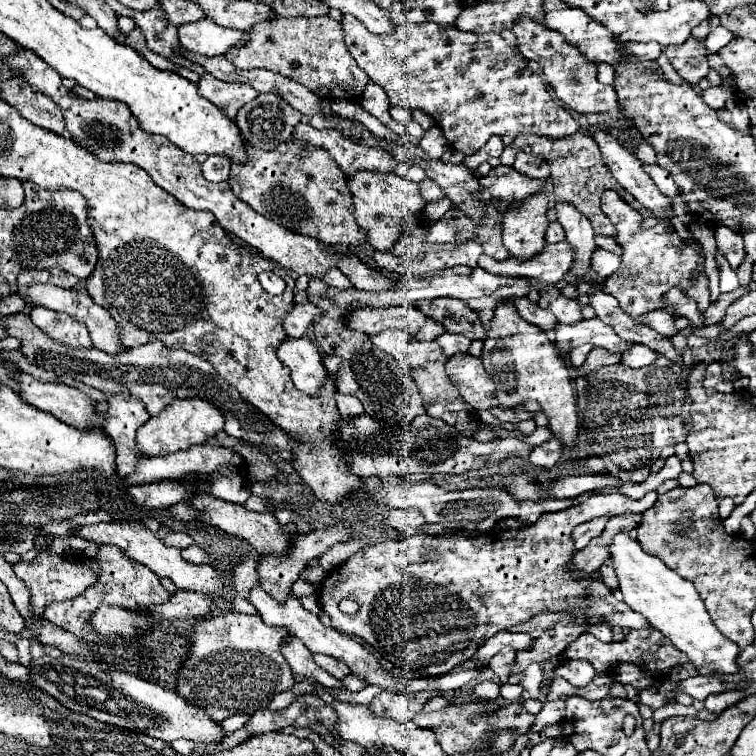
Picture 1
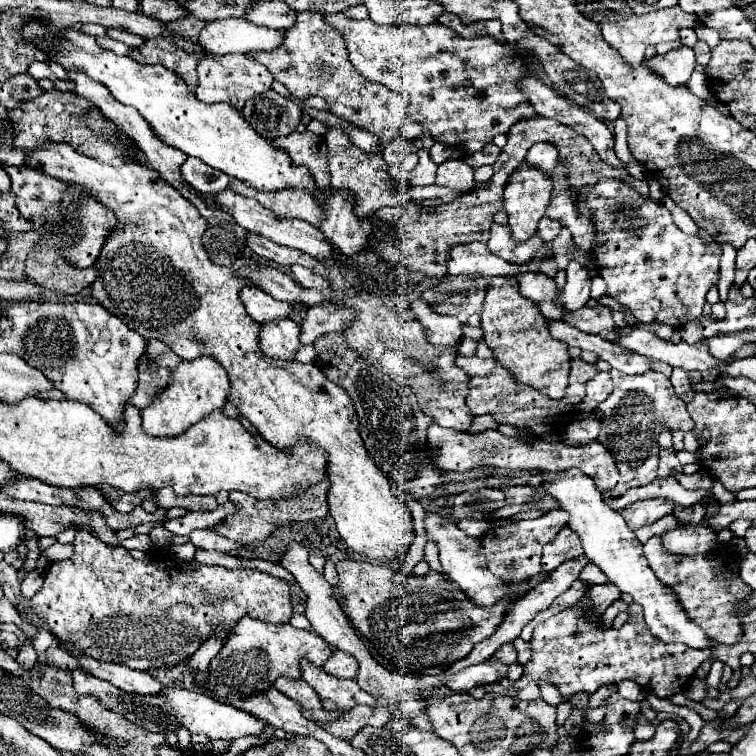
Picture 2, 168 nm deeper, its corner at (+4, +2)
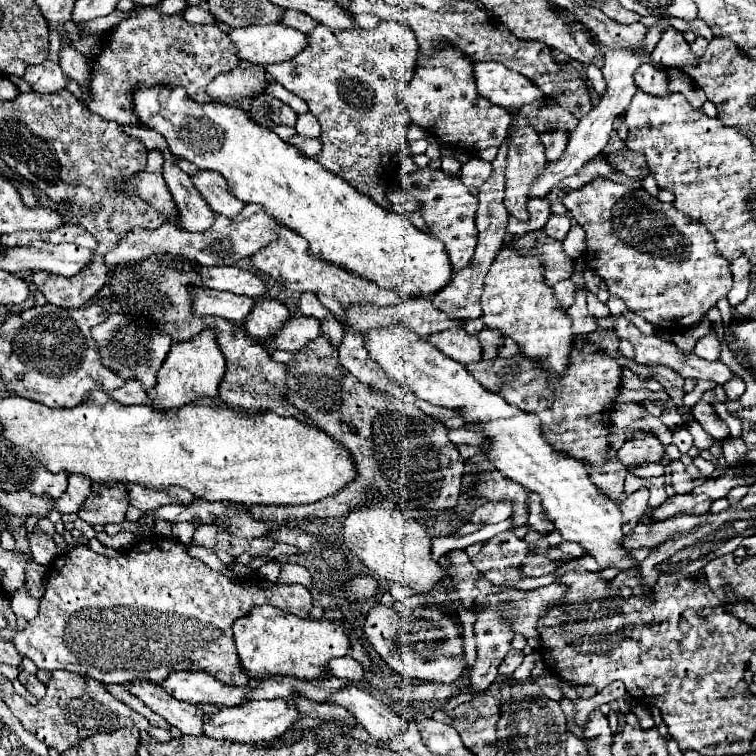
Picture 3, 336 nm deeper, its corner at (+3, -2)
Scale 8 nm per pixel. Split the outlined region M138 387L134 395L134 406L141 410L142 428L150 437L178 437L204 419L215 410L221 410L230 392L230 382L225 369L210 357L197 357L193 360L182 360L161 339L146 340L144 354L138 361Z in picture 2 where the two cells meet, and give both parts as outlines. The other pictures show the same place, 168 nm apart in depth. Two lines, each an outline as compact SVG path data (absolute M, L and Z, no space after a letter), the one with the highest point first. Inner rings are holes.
M161 339L146 340L144 354L138 361L138 387L134 395L134 406L145 410L160 392L167 389L173 380L173 371L182 358L178 357Z
M210 357L182 360L173 371L173 380L167 389L145 410L141 410L142 428L150 437L178 437L215 410L221 410L230 392L225 369Z

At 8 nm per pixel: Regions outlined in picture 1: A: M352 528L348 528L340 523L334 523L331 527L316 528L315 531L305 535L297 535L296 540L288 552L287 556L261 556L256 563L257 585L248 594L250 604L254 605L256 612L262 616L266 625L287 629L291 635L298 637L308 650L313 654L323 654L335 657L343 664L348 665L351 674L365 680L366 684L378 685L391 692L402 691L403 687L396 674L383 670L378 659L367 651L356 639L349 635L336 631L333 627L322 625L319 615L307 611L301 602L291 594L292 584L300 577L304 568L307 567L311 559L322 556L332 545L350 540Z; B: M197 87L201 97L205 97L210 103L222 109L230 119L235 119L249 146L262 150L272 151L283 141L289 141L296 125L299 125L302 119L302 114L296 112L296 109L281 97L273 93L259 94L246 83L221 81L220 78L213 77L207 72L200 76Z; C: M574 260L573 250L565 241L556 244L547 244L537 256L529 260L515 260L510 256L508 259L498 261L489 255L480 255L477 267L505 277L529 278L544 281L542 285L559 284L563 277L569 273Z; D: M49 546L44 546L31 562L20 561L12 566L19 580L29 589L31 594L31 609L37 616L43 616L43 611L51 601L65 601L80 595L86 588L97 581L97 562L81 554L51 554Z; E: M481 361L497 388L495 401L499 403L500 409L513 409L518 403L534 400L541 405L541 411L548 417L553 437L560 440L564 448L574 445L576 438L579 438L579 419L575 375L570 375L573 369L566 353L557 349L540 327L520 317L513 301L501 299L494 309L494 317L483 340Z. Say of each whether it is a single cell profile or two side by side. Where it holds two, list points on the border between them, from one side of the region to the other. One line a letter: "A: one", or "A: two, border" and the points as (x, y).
A: two, border (257, 584), (277, 601), (284, 601), (291, 594)
B: two, border (258, 94), (235, 114), (235, 118)
C: one
D: one
E: one

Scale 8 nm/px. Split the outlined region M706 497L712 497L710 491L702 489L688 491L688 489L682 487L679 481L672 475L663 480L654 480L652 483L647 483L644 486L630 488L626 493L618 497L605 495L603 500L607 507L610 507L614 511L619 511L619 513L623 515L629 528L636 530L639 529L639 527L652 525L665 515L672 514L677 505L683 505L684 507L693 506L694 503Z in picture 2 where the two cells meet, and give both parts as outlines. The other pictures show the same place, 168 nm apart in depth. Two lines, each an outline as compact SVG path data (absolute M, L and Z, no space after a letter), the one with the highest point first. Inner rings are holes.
M672 475L663 480L654 480L644 486L630 488L626 493L618 497L605 495L604 504L614 511L619 511L635 501L648 499L667 499L677 505L684 507L693 506L702 498L712 497L710 491L697 489L688 491L680 485L679 481Z
M648 499L635 501L634 503L623 507L620 514L625 518L627 526L633 530L652 525L661 517L673 513L676 508L674 502L667 499Z

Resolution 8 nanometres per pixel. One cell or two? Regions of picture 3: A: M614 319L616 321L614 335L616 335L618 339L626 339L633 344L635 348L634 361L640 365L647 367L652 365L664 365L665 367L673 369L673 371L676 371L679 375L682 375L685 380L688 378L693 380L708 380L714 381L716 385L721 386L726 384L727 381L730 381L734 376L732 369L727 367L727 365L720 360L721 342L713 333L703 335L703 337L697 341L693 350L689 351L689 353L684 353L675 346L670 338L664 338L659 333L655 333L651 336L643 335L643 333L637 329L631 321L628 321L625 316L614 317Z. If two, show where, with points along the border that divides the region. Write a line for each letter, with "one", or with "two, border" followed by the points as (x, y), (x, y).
A: two, border (691, 350), (701, 358), (719, 360)

